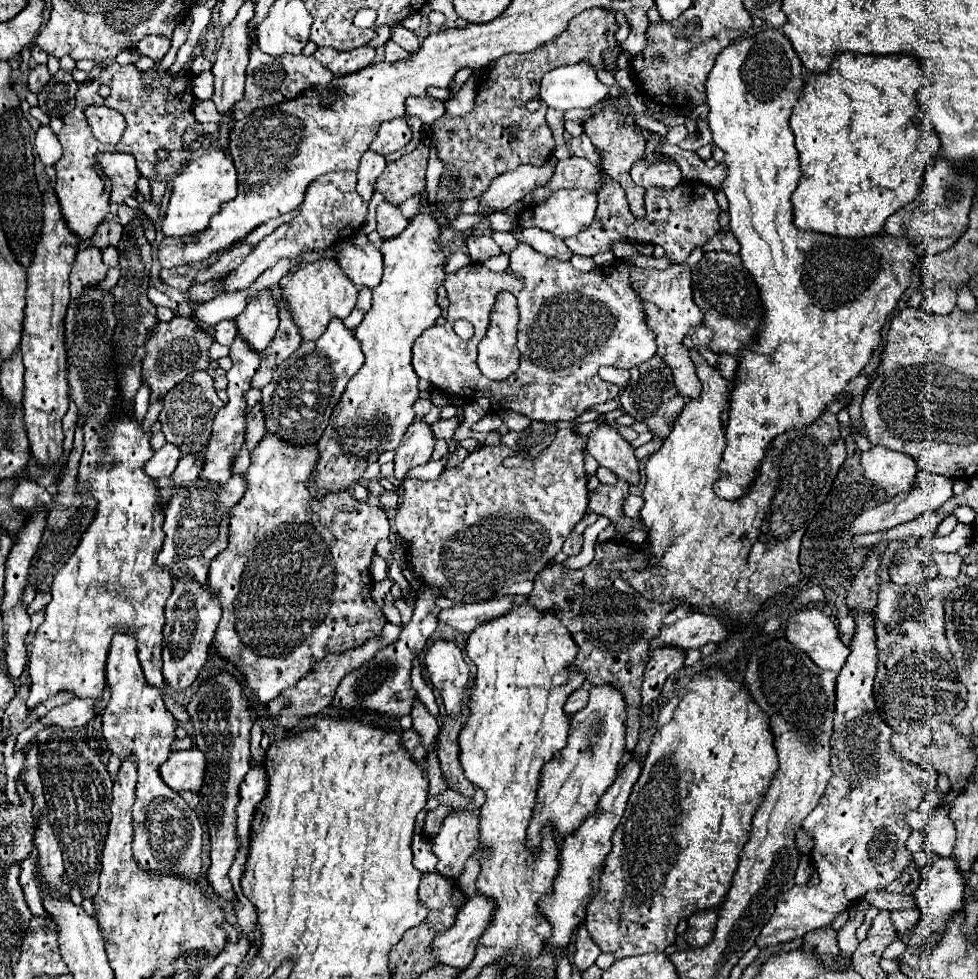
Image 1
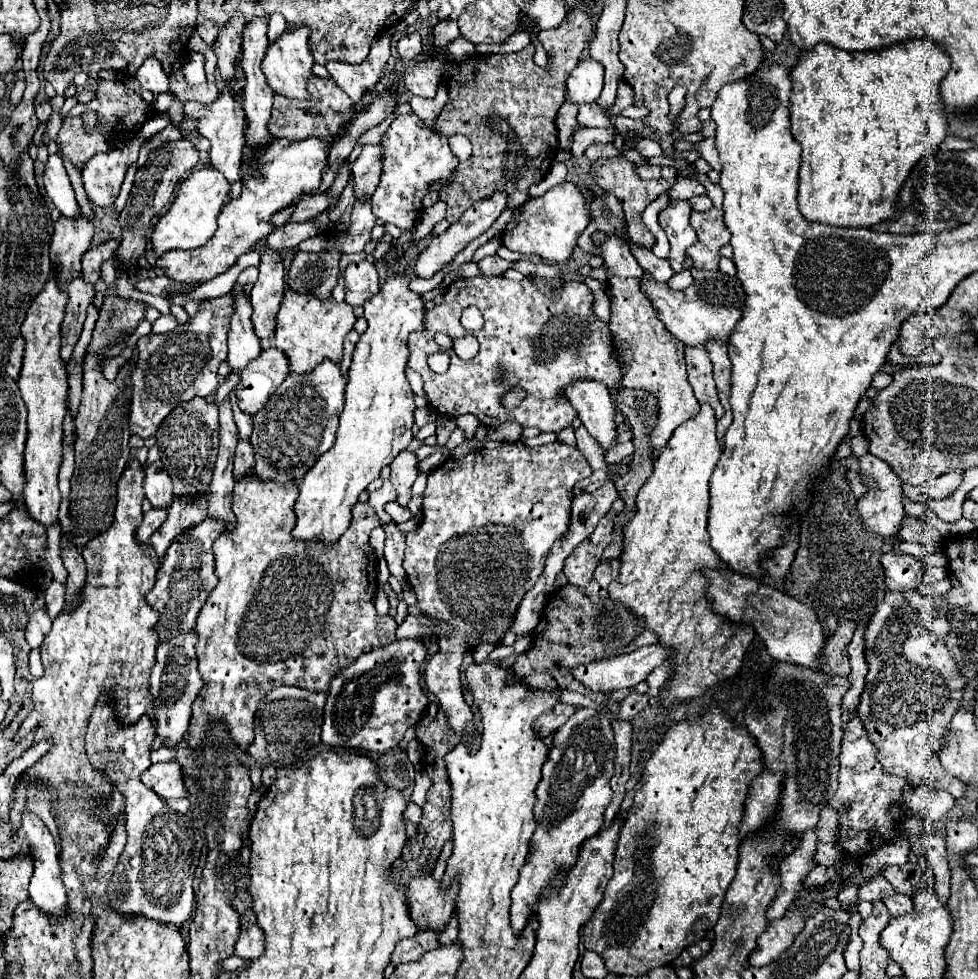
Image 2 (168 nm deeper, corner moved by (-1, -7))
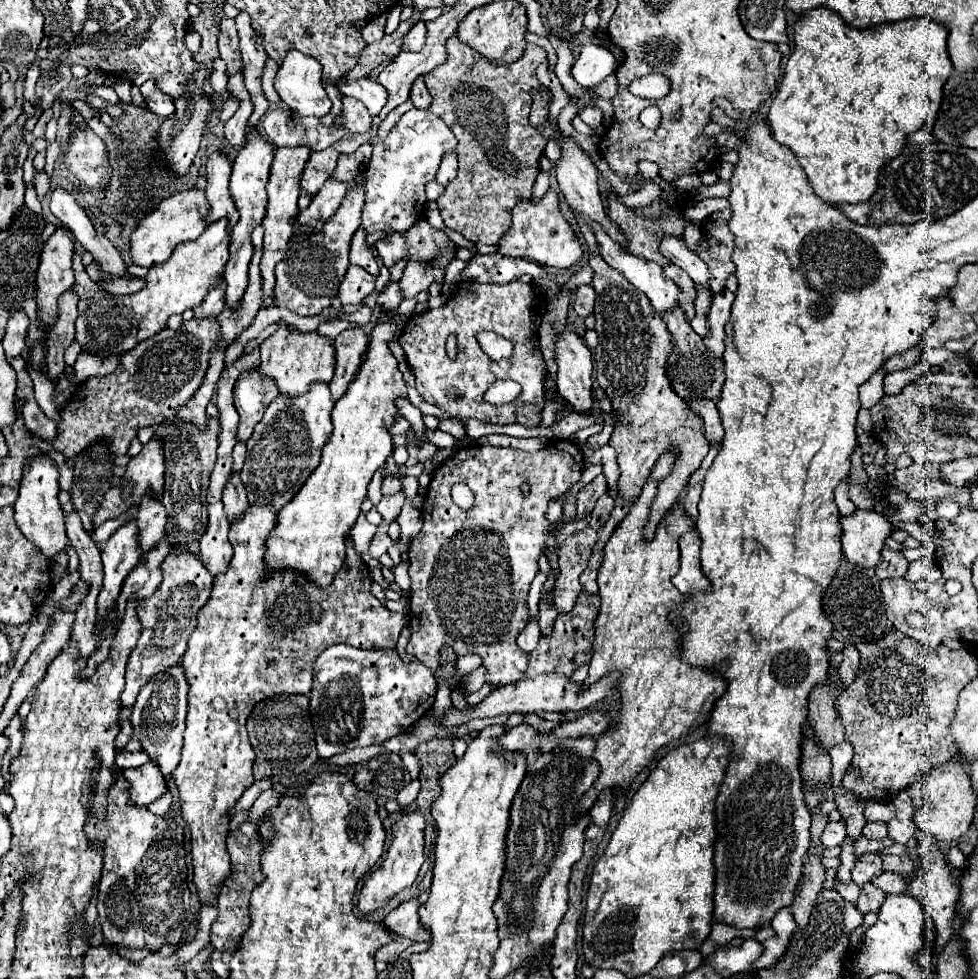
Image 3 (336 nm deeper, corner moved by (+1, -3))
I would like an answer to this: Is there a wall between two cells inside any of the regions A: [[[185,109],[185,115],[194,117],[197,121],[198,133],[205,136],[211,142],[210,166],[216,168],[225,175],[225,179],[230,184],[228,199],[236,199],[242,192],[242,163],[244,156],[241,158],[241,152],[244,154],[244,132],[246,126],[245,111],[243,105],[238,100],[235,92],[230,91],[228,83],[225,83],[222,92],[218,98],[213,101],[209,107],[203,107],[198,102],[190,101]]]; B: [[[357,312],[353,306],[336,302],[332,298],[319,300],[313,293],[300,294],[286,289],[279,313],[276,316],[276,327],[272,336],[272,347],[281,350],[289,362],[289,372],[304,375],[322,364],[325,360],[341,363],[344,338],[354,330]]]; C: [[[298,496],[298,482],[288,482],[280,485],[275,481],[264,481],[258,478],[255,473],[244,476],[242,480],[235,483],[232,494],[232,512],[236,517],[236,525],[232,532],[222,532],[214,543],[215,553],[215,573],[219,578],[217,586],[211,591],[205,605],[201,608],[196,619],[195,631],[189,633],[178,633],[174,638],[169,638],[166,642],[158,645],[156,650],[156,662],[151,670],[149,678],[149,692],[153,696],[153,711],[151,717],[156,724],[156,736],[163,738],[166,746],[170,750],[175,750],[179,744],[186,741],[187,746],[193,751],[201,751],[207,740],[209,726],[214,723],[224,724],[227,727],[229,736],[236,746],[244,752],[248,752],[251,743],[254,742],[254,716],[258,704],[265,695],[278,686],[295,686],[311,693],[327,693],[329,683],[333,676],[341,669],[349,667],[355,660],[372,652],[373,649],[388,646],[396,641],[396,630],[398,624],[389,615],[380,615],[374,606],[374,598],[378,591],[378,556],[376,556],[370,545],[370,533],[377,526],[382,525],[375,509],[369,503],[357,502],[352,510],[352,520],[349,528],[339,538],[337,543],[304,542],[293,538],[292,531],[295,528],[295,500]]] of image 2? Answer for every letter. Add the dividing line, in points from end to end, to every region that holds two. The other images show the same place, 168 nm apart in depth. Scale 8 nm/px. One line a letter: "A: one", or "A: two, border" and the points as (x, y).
A: one
B: one
C: two, border (195, 631), (197, 639), (194, 650), (202, 685), (192, 701), (185, 740)

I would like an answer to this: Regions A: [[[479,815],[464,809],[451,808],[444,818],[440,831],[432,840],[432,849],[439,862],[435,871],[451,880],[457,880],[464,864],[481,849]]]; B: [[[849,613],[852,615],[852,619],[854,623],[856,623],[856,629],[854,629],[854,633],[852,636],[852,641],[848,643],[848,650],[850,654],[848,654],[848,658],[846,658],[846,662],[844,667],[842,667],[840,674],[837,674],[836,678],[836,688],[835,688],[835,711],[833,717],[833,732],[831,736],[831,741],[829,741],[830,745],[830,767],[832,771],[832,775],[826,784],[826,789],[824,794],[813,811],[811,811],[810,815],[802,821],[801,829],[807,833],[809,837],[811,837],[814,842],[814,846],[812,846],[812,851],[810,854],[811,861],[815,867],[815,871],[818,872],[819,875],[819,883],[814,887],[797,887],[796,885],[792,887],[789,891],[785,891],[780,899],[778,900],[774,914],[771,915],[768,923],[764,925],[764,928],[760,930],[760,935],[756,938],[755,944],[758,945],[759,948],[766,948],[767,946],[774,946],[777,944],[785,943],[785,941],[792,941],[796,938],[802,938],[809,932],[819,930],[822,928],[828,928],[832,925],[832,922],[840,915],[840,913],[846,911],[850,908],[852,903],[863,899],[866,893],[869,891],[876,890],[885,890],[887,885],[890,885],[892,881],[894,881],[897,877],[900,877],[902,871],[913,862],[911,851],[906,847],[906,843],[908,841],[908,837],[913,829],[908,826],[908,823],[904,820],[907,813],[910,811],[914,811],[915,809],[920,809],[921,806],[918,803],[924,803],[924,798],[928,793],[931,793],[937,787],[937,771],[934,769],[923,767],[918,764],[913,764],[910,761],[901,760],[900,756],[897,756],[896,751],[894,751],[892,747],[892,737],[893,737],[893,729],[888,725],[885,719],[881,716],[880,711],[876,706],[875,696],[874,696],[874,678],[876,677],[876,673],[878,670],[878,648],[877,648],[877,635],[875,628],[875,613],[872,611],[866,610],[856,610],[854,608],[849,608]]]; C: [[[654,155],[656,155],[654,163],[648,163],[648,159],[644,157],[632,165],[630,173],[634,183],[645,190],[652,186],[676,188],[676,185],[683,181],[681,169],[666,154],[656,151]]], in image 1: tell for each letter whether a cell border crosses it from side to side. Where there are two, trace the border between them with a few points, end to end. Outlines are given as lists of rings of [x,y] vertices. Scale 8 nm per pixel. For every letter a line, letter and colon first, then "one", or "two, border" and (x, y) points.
A: one
B: one
C: one

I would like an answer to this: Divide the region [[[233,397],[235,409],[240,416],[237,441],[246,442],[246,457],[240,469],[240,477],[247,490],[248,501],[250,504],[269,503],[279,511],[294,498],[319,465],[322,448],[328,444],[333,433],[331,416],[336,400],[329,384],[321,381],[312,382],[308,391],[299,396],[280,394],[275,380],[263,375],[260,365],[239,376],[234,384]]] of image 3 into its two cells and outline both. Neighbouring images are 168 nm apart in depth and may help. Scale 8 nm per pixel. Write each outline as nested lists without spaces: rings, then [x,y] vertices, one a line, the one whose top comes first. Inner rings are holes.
[[[260,365],[243,372],[235,381],[233,397],[240,420],[237,427],[237,441],[246,442],[254,426],[261,420],[267,406],[279,396],[277,383],[263,375]]]
[[[316,381],[309,385],[306,393],[299,396],[279,394],[267,406],[246,441],[246,457],[240,469],[250,504],[269,503],[279,511],[299,492],[319,465],[322,448],[331,439],[335,402],[329,384]]]

